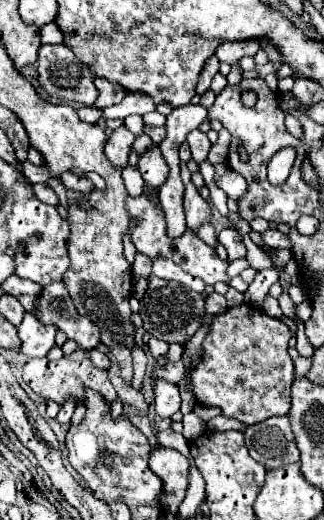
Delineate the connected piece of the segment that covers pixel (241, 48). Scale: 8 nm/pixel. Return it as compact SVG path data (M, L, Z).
M259 39L239 41L239 43L223 43L223 45L217 47L215 55L219 57L219 61L225 61L225 63L233 65L245 55L255 55L257 49L259 49Z

